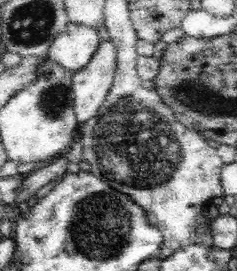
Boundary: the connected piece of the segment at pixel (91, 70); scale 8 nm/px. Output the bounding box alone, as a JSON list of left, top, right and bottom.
[72,39,116,124]

